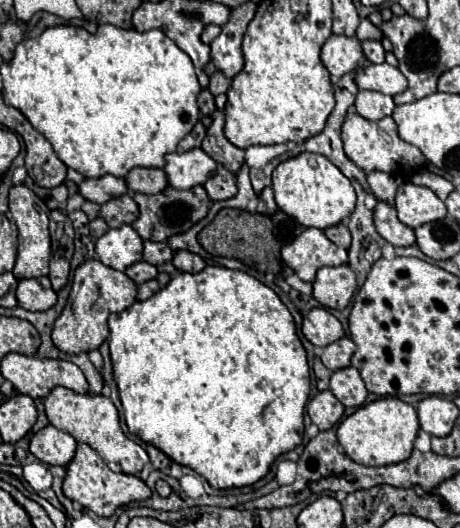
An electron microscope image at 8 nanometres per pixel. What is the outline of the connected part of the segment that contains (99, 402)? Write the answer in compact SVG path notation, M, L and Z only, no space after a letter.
M56 386L46 396L44 406L46 406L46 416L52 426L56 426L62 432L68 432L76 442L84 442L90 448L94 448L110 470L136 476L136 474L140 474L142 466L148 462L146 450L140 448L140 444L136 444L122 432L120 420L118 420L118 410L110 398L78 394L74 390Z

